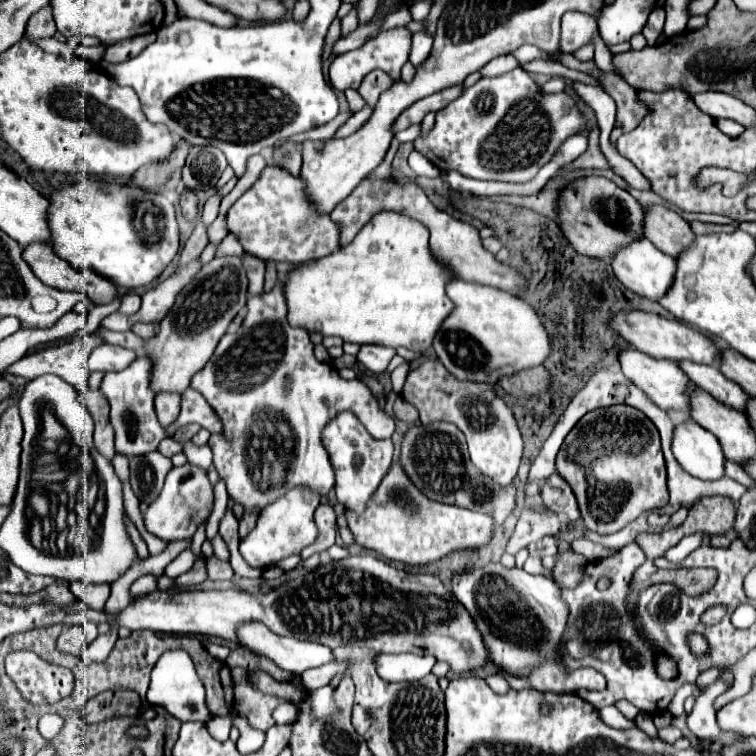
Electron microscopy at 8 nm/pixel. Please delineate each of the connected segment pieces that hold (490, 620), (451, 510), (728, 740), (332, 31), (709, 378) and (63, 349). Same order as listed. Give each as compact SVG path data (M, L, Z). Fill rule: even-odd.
M499 562L485 564L473 570L453 572L451 590L459 602L475 616L485 644L497 666L521 670L533 666L529 682L535 690L575 692L577 688L605 690L607 680L593 668L579 668L571 674L561 664L557 644L567 626L567 606L559 600L559 586L543 576L531 576L521 568L505 568Z
M399 462L391 464L387 476L375 490L373 498L367 502L363 514L357 516L347 508L345 518L357 544L375 550L389 560L405 564L429 564L453 550L481 548L491 540L493 532L491 516L429 500L407 480ZM393 492L405 492L405 496L395 500Z
M717 678L711 686L703 688L703 692L695 698L695 708L687 714L687 728L697 736L697 738L709 738L713 742L721 742L723 746L733 744L735 740L741 740L741 734L725 734L717 726L715 720L715 708L713 700L727 692L731 684L727 684L723 678Z
M335 18L331 28L329 28L329 34L327 34L327 42L325 42L325 58L331 56L331 48L333 48L333 42L335 38L341 36L341 18Z
M683 360L679 362L679 368L689 376L689 380L697 388L709 392L719 402L731 408L745 412L749 396L739 388L739 384L735 384L733 380L727 380L715 364L695 364L691 360Z
M95 334L83 336L71 344L63 344L59 348L43 350L31 356L23 356L11 368L9 374L23 376L25 380L33 380L39 374L55 374L71 384L77 394L85 394L89 390L89 370L87 370L87 356L93 352L95 346L101 346L103 340ZM97 340L97 342L95 342Z

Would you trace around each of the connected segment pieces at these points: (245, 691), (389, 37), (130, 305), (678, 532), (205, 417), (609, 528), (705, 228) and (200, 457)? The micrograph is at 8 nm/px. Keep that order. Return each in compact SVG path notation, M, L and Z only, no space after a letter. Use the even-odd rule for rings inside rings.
M249 674L243 676L241 686L233 684L233 694L235 694L235 698L241 700L241 712L247 714L247 722L251 728L265 732L267 728L271 728L275 724L271 718L271 712L277 704L283 704L283 700L255 692L251 686Z
M405 26L391 28L391 30L383 30L373 40L369 40L363 48L337 56L331 62L331 68L329 68L329 82L339 92L345 92L347 88L357 90L359 84L361 84L361 80L371 70L377 70L377 68L383 70L383 72L387 72L393 80L401 80L401 68L409 60L409 52L411 52L411 32Z
M127 292L127 294L123 296L123 302L121 302L119 312L131 316L131 314L135 314L139 308L141 308L141 296L135 294L135 292Z
M705 496L705 498L701 498L699 502L693 504L693 508L689 510L687 520L679 528L665 530L665 532L671 532L671 546L673 546L683 536L689 536L693 532L705 532L707 538L711 534L725 534L733 526L733 522L735 522L735 506L733 506L733 500L731 498L725 498L725 496Z
M187 388L181 394L181 414L167 432L173 434L177 430L177 426L185 426L189 422L197 422L203 428L207 428L209 432L223 432L222 423L217 418L215 411L207 404L207 400L203 400L203 396L193 388Z
M625 404L599 408L575 424L557 454L557 474L573 488L585 526L599 534L619 532L639 514L669 502L659 432L643 412ZM599 482L603 486L599 496L607 500L597 500Z
M691 220L689 222L691 230L695 234L713 234L713 232L735 232L737 226L731 224L731 226L723 226L723 224L707 224L707 222L699 222L699 220Z
M183 442L183 454L187 456L187 460L195 466L201 466L201 468L209 468L211 466L211 448L205 444L205 446L195 446L191 442Z

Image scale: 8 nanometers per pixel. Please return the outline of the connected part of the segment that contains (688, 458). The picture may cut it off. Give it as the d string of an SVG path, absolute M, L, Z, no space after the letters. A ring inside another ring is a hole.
M685 420L675 426L671 450L675 460L691 476L697 476L701 480L715 480L725 474L725 456L719 440L693 420Z

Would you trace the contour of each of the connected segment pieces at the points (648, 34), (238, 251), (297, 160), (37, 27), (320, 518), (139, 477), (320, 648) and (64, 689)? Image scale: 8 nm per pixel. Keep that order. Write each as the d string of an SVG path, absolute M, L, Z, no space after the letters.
M655 8L655 12L651 12L651 16L643 28L643 36L647 38L649 46L653 46L657 42L657 38L663 34L663 24L665 24L665 10Z
M227 234L223 238L223 242L217 246L217 252L215 252L215 258L221 258L221 256L241 256L243 254L243 248L241 244L235 240L235 234Z
M285 142L283 146L275 148L275 164L287 168L293 174L299 174L301 170L301 152L293 142Z
M51 6L35 12L31 18L29 18L29 24L27 24L27 36L31 38L47 38L47 36L53 36L55 34L55 20L53 20L53 10Z
M319 506L315 510L315 522L319 528L319 544L323 544L323 550L335 544L335 512L329 506Z
M149 452L147 456L131 458L131 488L143 504L151 504L165 482L167 472L173 468L171 460L159 452Z
M259 622L241 624L237 628L237 640L239 640L239 646L247 648L249 652L253 652L257 656L269 658L281 670L287 670L287 672L293 672L293 674L301 674L307 668L315 668L315 666L331 662L331 648L327 648L323 644L317 644L317 642L311 642L311 640L295 640L291 636L277 636L275 632L265 628L265 624L259 624Z
M11 652L5 668L23 698L33 704L59 702L73 690L73 674L67 668L41 660L35 652Z

